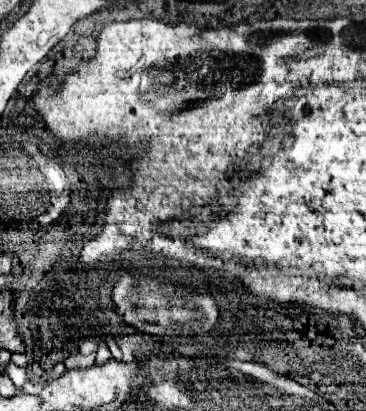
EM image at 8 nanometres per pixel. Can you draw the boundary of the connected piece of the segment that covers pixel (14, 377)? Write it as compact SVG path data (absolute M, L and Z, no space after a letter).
M8 362L6 374L8 374L8 378L14 382L16 388L22 388L22 386L24 386L24 382L26 382L26 368L20 368L20 366L16 366L14 362Z

